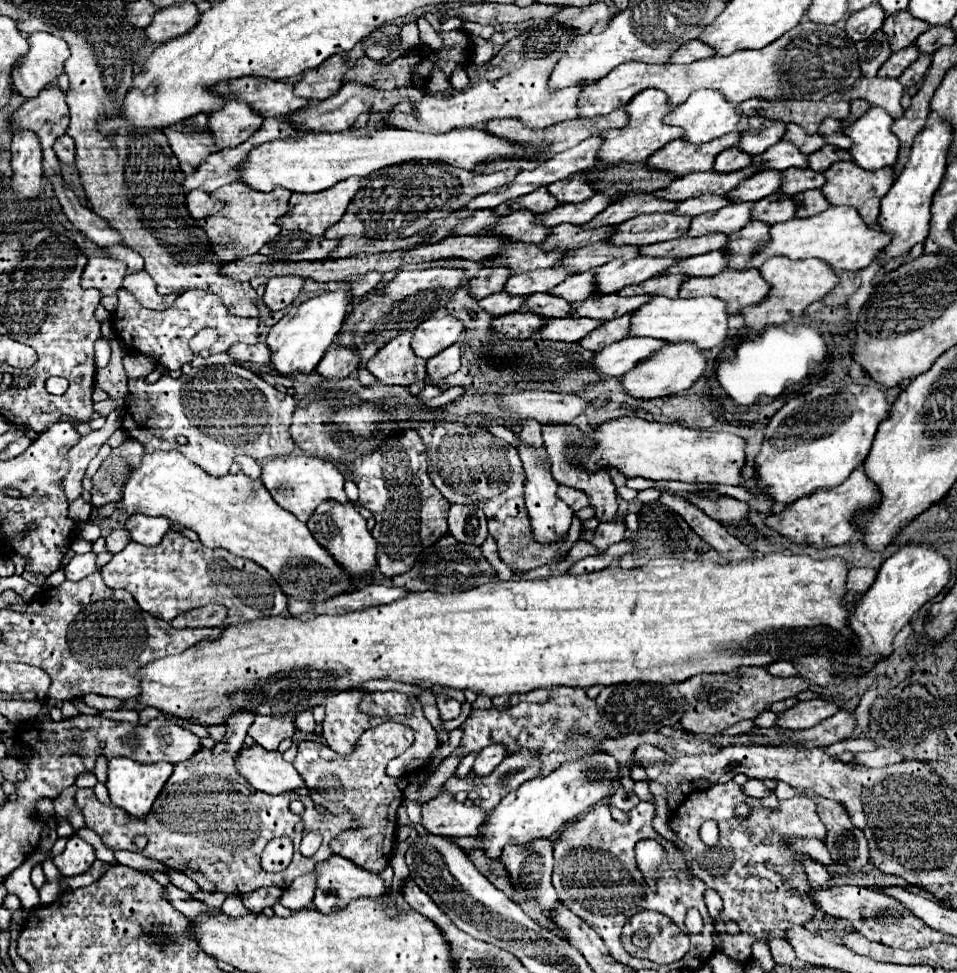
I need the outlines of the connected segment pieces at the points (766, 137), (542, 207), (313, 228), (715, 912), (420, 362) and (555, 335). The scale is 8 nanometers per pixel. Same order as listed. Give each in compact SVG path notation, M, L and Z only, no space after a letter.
M763 120L763 124L753 132L743 132L741 140L735 148L739 148L741 152L747 152L751 156L765 152L769 146L777 144L783 138L785 132L785 124L777 122L777 120Z
M543 186L543 188L539 188L537 192L531 192L531 194L523 196L523 198L517 198L517 200L499 204L493 212L495 212L497 216L505 216L507 210L511 210L511 212L515 212L515 210L529 210L529 212L533 212L533 214L543 214L543 212L553 210L555 206L557 206L555 198L549 196L547 188Z
M347 178L317 194L293 194L289 212L277 224L291 232L301 230L311 236L323 236L327 228L341 220L357 190L359 178Z
M707 890L707 894L705 894L705 904L707 904L707 910L709 910L709 918L711 918L713 926L715 926L719 914L721 914L721 908L723 908L719 894L717 894L715 890Z
M401 332L385 348L381 348L373 360L369 360L367 370L379 382L387 386L411 386L413 382L427 378L425 360L411 352L411 336L413 332Z
M559 318L559 320L547 320L543 328L539 330L541 340L557 340L557 342L577 342L597 326L601 326L601 320L593 318Z

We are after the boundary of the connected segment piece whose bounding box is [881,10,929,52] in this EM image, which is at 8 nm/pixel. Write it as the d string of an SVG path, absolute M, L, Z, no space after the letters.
M903 10L903 12L897 12L893 16L887 16L881 30L885 32L885 36L891 44L891 52L897 52L901 48L911 46L919 34L929 30L929 24L913 18L909 10Z

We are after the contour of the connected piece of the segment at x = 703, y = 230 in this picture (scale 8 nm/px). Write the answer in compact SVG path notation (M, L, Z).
M741 202L741 204L727 204L727 208L721 208L717 212L707 212L703 216L695 216L691 220L691 228L685 232L685 236L705 236L711 232L723 232L733 234L747 226L751 220L751 208L753 202Z

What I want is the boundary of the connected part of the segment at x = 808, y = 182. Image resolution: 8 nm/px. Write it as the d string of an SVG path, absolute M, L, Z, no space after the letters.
M789 168L783 172L783 188L779 192L787 196L795 196L803 190L811 188L821 188L823 186L823 174L819 172L809 172L809 168Z

